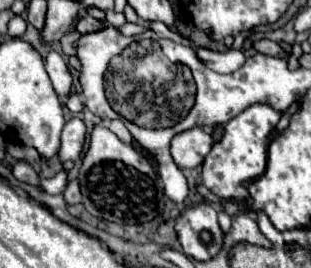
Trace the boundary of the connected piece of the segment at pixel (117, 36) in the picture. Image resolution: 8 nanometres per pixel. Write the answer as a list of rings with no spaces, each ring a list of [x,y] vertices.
[[[103,20],[103,28],[97,30],[97,32],[89,32],[89,34],[83,34],[79,38],[79,44],[77,44],[77,58],[81,60],[81,76],[79,76],[79,82],[81,82],[81,90],[83,90],[83,104],[95,114],[99,116],[103,122],[109,122],[109,120],[115,120],[117,114],[111,110],[111,106],[107,104],[107,98],[105,98],[105,92],[103,92],[103,72],[107,70],[107,64],[111,60],[111,56],[117,56],[127,44],[131,44],[133,40],[143,40],[143,36],[147,38],[153,38],[153,40],[161,40],[153,30],[147,30],[143,34],[137,34],[137,36],[123,36],[113,24],[109,24],[107,20]]]

